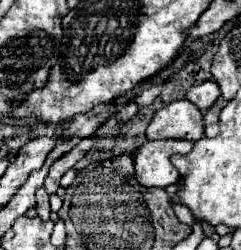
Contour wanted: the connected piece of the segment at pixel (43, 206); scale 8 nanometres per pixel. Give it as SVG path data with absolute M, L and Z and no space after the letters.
M39 188L37 190L37 212L39 212L39 218L41 220L49 220L49 194L45 192L45 188Z

